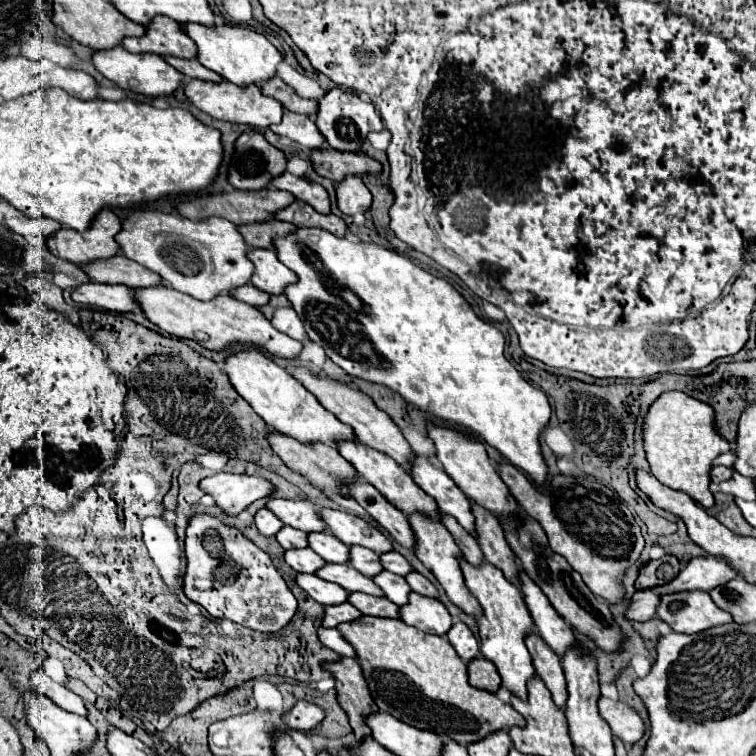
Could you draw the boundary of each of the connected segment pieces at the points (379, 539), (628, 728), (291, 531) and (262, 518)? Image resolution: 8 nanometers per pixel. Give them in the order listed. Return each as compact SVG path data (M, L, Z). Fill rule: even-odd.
M323 508L321 516L329 526L331 534L335 534L347 546L363 546L377 554L385 554L393 550L391 540L375 524L365 522L355 514Z
M601 698L599 712L611 726L613 734L619 736L623 742L635 744L637 740L643 738L647 726L645 726L643 718L631 706L623 704L623 702L613 702L609 698Z
M285 526L285 530L281 530L277 534L277 542L289 550L289 548L307 548L309 542L307 542L307 534L297 530L297 528L291 528L291 526Z
M263 508L263 510L259 510L257 514L255 514L255 522L257 522L257 528L265 534L265 536L275 536L285 524L271 512L271 510L267 510L267 508Z

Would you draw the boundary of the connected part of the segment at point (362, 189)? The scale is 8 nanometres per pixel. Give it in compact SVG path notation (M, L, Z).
M345 176L341 182L335 182L335 194L339 210L347 216L365 214L371 206L371 192L359 176Z

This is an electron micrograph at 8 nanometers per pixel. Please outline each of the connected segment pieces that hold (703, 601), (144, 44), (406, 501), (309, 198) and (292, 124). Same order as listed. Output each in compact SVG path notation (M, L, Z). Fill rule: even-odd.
M699 590L663 594L657 606L657 616L683 634L697 634L705 628L733 622L729 612L717 608L711 596Z
M155 16L141 38L123 38L123 48L129 52L153 52L159 56L177 56L177 58L195 58L193 40L187 40L175 20L167 16Z
M355 440L337 442L337 450L339 450L339 454L341 454L347 462L353 464L353 468L357 470L357 474L359 474L361 478L365 478L369 484L373 484L373 486L375 486L391 504L395 504L401 512L411 514L413 510L419 510L419 512L423 512L423 514L427 514L427 516L439 520L437 502L435 502L429 494L425 494L425 492L413 482L413 478L409 476L409 472L405 472L403 466L395 464L393 458L389 458L389 456L383 454L383 452L377 452L375 448L361 446L361 444L355 442Z
M283 172L271 184L275 188L279 188L279 190L291 192L297 200L307 202L309 206L313 206L321 214L329 214L331 212L331 208L329 208L329 194L317 182L311 182L307 178L297 178L297 176L289 174L289 172Z
M285 110L283 120L277 126L271 126L271 130L279 136L287 136L295 142L299 142L303 148L321 148L325 140L321 140L321 134L315 128L315 122L305 114L295 114Z

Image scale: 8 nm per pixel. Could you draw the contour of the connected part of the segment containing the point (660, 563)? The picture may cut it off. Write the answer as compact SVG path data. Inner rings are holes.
M663 556L661 560L651 560L645 568L639 570L639 576L635 580L637 590L655 588L671 582L679 574L679 560L675 556Z

